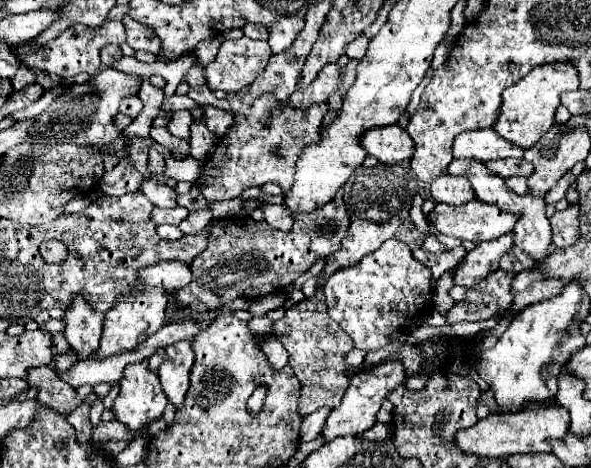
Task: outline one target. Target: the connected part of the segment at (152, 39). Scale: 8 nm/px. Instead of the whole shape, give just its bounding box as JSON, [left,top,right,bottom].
[122,17,160,53]

